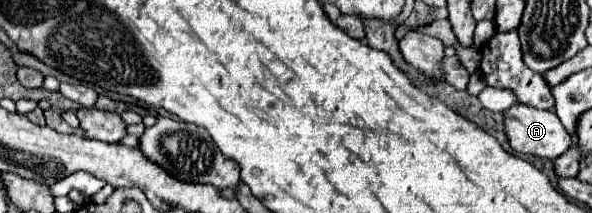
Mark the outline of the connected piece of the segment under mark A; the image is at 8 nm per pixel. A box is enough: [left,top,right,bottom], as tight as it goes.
[504,103,572,161]

